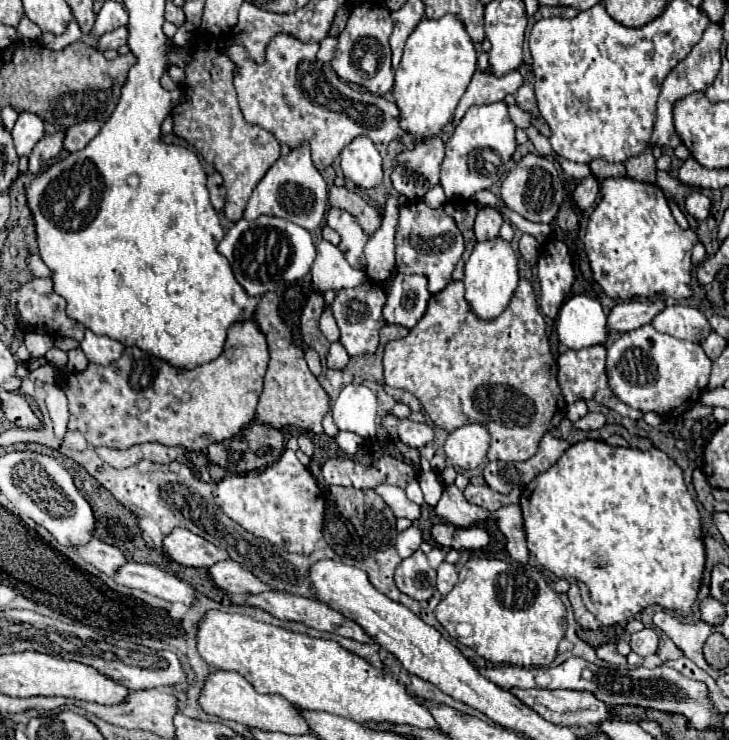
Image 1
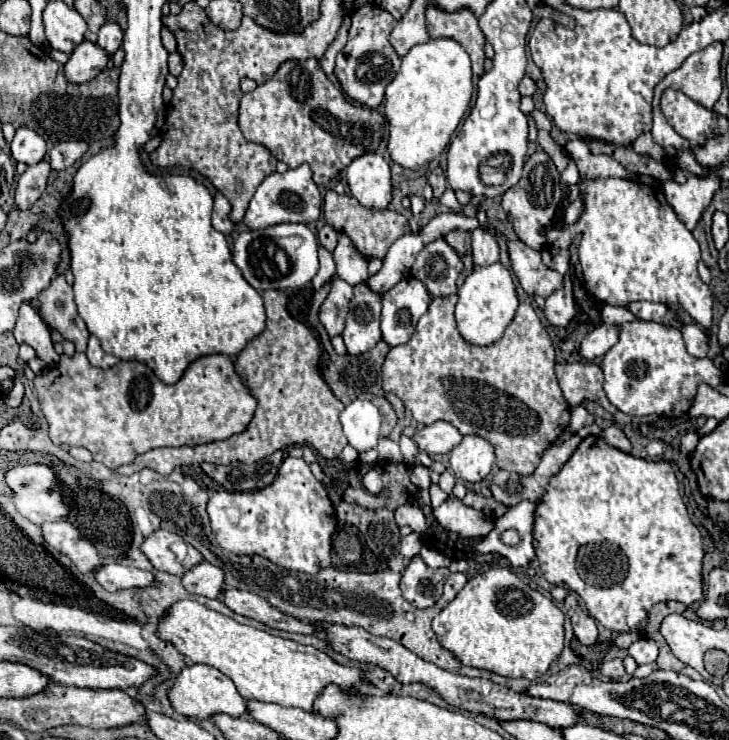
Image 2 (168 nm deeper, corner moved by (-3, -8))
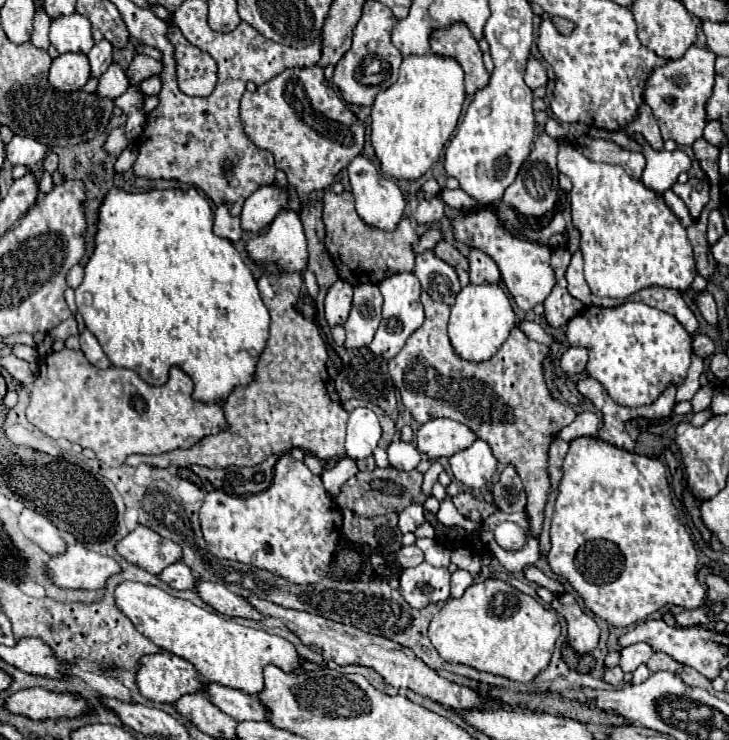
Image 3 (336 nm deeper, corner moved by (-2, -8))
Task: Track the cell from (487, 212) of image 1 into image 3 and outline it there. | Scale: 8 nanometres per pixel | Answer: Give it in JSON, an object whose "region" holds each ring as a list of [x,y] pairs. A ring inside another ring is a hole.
{"region":[[[470,248],[470,282],[472,284],[484,284],[484,282],[498,282],[500,280],[500,272],[496,262],[482,250],[478,248]]]}

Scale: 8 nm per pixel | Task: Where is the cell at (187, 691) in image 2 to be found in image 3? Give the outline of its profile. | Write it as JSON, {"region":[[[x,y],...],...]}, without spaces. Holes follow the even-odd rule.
{"region":[[[154,654],[142,658],[140,672],[136,676],[142,696],[152,702],[174,704],[186,694],[206,692],[208,682],[190,662],[170,654]]]}

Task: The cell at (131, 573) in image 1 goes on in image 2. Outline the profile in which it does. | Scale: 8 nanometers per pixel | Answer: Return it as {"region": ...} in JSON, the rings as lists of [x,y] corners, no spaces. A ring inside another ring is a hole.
{"region":[[[119,562],[101,564],[97,570],[93,570],[93,576],[107,592],[117,592],[125,588],[145,588],[153,582],[151,572],[139,570],[133,566],[125,566]]]}

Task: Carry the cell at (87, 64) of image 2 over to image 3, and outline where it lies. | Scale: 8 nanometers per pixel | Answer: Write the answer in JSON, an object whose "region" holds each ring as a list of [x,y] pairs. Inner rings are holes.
{"region":[[[80,52],[60,54],[52,62],[50,74],[48,74],[48,80],[52,82],[52,86],[62,92],[82,90],[88,78],[90,78],[90,62],[88,62],[88,56]]]}

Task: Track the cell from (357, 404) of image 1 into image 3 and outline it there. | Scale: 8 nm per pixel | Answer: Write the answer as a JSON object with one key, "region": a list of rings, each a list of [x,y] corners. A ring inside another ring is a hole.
{"region":[[[370,408],[352,410],[346,430],[346,454],[354,460],[372,456],[380,434],[378,416]]]}

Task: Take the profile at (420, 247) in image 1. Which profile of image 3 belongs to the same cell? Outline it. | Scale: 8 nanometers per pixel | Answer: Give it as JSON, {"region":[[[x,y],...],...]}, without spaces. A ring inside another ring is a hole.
{"region":[[[432,250],[416,256],[414,274],[422,284],[422,290],[430,294],[432,300],[440,300],[444,304],[454,304],[454,298],[460,290],[458,274],[454,266],[440,260]]]}

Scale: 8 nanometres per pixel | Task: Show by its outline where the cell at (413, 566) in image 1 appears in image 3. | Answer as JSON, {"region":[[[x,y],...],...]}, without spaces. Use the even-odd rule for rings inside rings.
{"region":[[[428,562],[400,572],[400,592],[412,608],[426,608],[432,602],[448,600],[450,572],[448,568],[434,568]]]}

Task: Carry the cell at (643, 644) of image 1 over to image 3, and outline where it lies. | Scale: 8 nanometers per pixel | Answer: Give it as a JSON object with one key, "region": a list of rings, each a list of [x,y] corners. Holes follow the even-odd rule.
{"region":[[[632,644],[620,650],[620,668],[624,672],[634,672],[640,664],[646,664],[648,658],[654,654],[652,646],[648,644]]]}

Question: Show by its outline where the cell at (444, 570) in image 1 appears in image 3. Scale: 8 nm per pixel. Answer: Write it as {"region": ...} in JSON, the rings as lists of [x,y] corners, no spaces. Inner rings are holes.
{"region":[[[456,570],[454,574],[452,574],[452,594],[450,594],[450,598],[460,598],[462,594],[464,594],[464,590],[472,584],[472,574],[470,572],[466,572],[466,570]]]}

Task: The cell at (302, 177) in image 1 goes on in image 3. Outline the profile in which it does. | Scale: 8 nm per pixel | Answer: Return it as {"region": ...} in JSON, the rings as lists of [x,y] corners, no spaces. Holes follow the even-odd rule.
{"region":[[[264,184],[260,186],[242,208],[242,230],[258,234],[264,230],[280,210],[294,210],[300,212],[302,202],[294,186],[288,186],[286,190],[278,184]]]}

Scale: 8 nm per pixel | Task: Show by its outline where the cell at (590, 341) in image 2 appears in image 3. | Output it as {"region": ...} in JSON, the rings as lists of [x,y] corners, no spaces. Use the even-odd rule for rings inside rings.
{"region":[[[572,346],[572,348],[568,348],[568,350],[562,354],[560,368],[562,368],[568,376],[574,376],[574,374],[582,374],[582,372],[584,372],[586,362],[588,362],[588,348]]]}

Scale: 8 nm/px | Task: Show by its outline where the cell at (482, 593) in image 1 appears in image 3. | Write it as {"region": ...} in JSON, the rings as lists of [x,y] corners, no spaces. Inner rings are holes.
{"region":[[[486,578],[468,586],[462,598],[446,602],[428,628],[428,638],[446,662],[466,664],[514,682],[530,682],[548,666],[558,636],[556,614],[500,578]]]}

